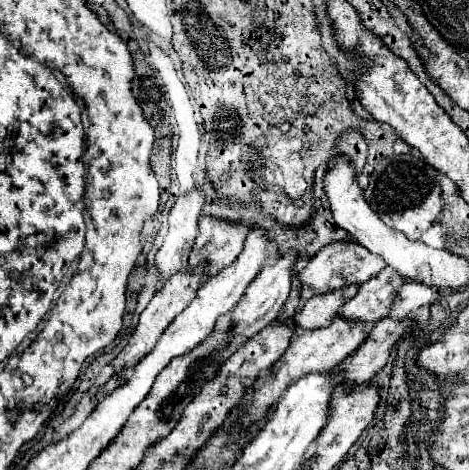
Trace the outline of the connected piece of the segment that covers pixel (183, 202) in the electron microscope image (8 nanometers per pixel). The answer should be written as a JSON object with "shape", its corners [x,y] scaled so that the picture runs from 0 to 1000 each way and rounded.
{"shape":[[[412,400],[407,409],[386,413],[360,447],[360,494],[330,545],[330,566],[339,570],[348,596],[399,566],[399,549],[420,502],[420,464],[433,447],[433,434],[437,413],[424,400]]]}

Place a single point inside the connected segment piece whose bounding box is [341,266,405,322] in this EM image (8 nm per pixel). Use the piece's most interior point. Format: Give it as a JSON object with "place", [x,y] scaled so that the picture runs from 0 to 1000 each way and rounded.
{"place":[800,634]}

